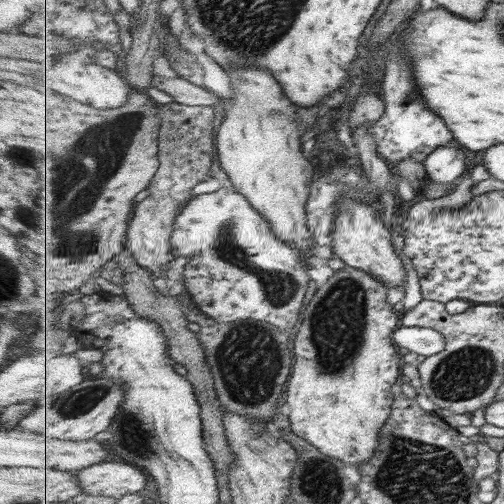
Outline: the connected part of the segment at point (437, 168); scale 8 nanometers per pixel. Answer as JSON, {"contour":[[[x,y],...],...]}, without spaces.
{"contour":[[[456,143],[439,147],[423,163],[426,166],[428,178],[443,184],[458,182],[467,174],[465,154]]]}

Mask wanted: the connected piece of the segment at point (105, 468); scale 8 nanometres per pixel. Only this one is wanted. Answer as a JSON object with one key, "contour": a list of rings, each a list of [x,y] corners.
{"contour":[[[118,460],[103,462],[77,471],[85,495],[116,496],[133,494],[147,486],[144,468]]]}

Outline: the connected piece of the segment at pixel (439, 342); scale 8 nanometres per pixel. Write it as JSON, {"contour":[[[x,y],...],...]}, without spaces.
{"contour":[[[400,326],[393,337],[397,348],[406,348],[424,357],[433,356],[446,347],[445,337],[431,328]]]}

